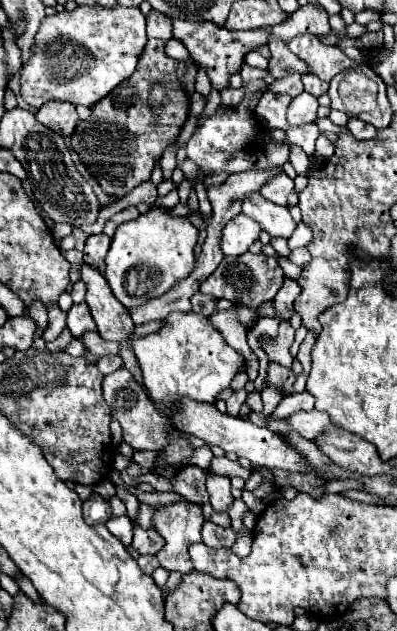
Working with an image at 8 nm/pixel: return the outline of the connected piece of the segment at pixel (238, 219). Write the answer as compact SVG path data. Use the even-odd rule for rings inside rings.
M245 214L235 216L225 224L221 234L221 252L225 256L237 256L249 250L249 246L259 238L261 226Z

